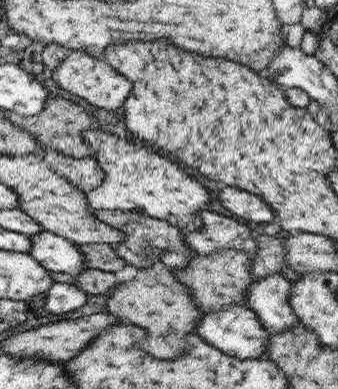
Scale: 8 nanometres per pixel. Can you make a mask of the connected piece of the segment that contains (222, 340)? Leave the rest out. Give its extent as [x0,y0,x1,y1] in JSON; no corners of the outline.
[195,304,271,360]

